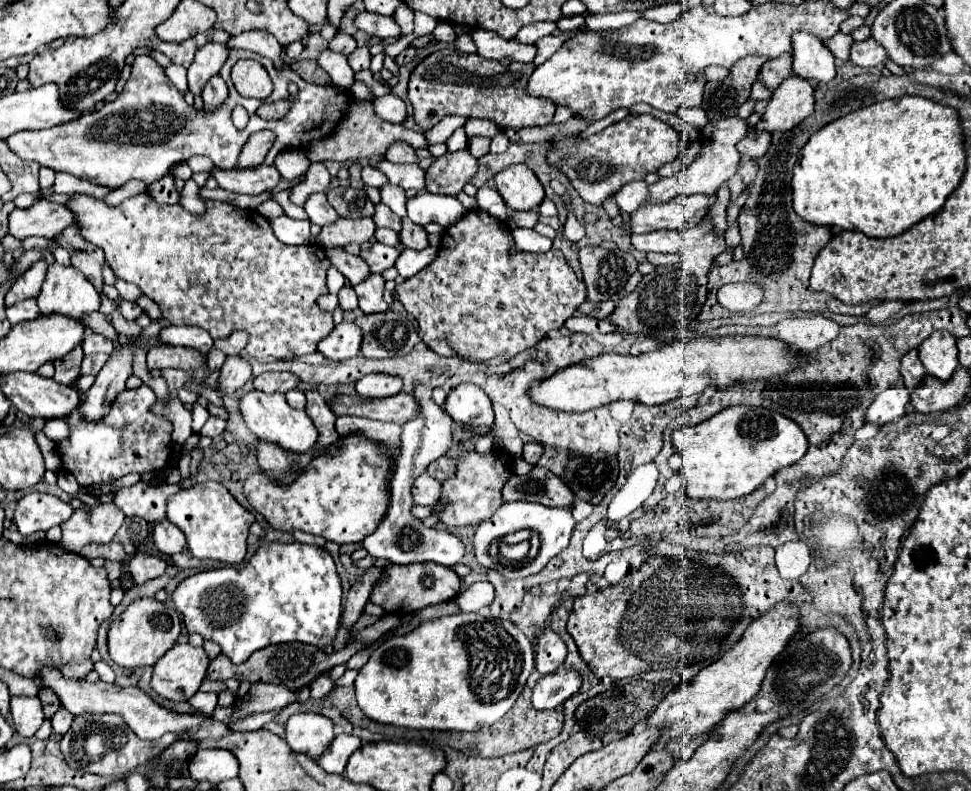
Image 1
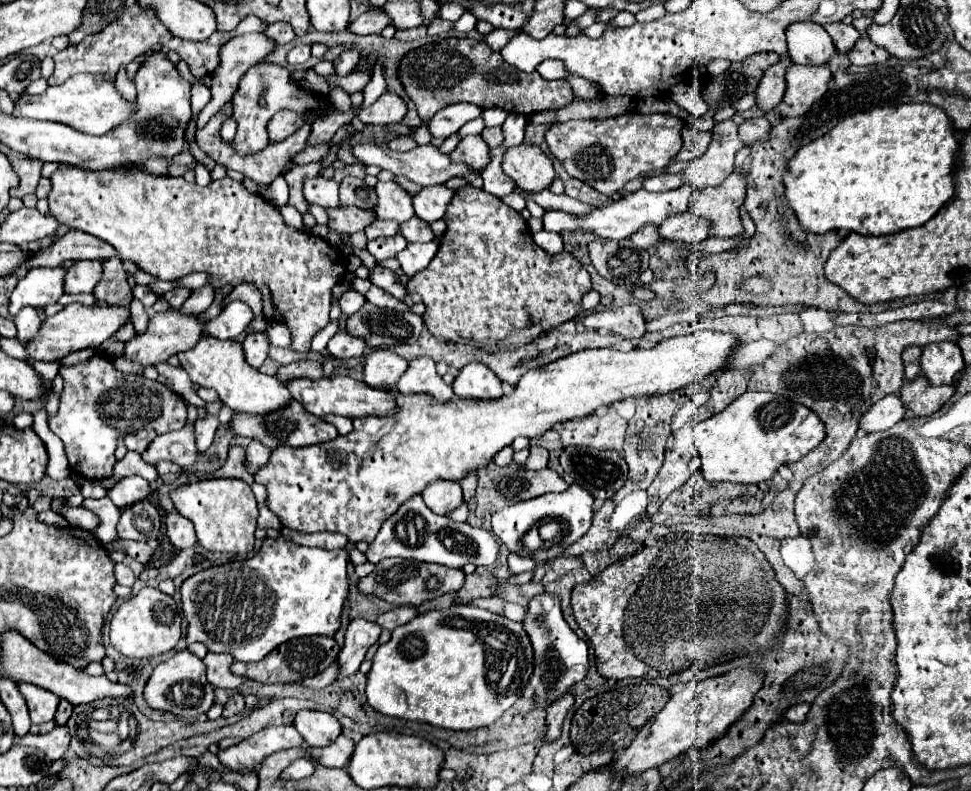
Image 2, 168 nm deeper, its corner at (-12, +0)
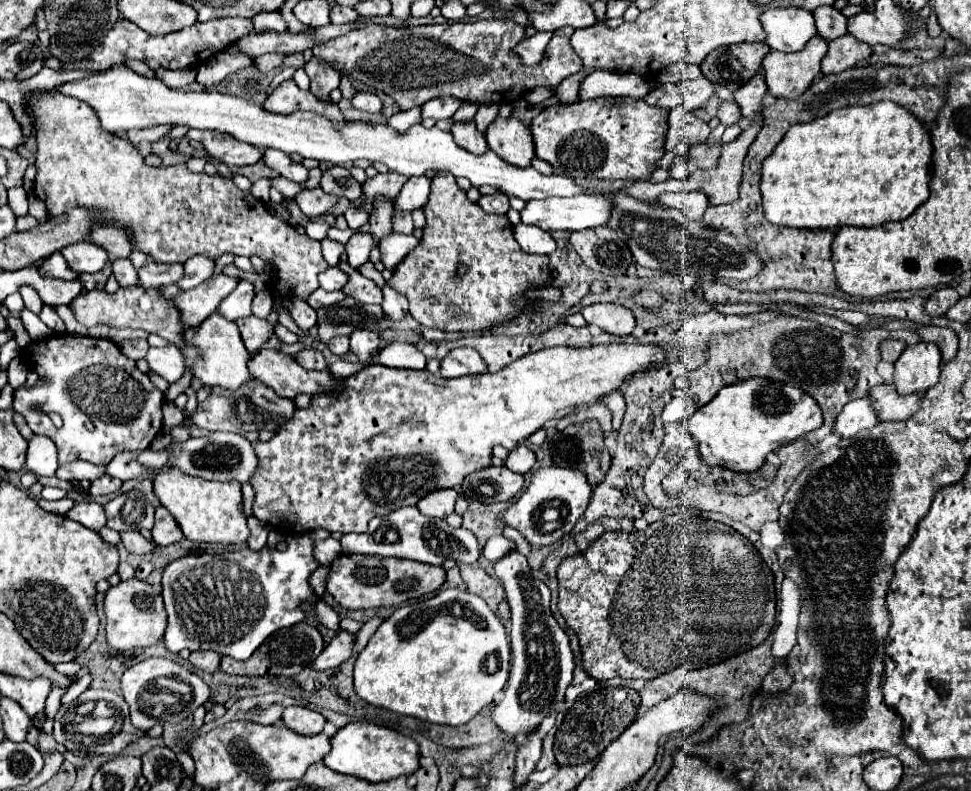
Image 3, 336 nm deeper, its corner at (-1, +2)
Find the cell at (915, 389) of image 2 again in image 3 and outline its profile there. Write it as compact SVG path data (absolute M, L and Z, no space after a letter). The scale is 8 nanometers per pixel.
M877 385L869 391L873 407L881 421L903 421L909 419L921 407L921 395L895 393L893 385Z

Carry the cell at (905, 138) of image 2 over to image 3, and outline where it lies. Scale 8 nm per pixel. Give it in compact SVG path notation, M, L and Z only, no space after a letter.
M893 101L831 111L817 121L789 129L775 151L763 161L761 193L765 217L781 227L813 231L845 225L879 227L889 221L901 221L929 199L931 153L931 135L925 125Z

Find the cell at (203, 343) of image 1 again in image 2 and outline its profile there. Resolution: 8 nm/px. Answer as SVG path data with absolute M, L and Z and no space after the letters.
M232 301L222 309L216 319L208 321L204 335L218 335L218 339L234 339L248 327L252 319L254 313L244 301Z

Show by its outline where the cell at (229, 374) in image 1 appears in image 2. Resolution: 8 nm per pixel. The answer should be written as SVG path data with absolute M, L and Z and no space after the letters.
M250 333L244 339L242 345L244 345L246 361L250 361L252 367L260 367L264 363L264 359L268 357L270 341L268 341L268 335L266 333Z

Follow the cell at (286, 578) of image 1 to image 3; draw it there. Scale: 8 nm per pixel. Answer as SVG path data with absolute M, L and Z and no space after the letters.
M307 533L287 537L285 551L275 547L263 547L261 551L253 551L249 547L223 555L191 555L177 559L167 565L163 573L163 601L167 609L167 629L165 629L165 645L171 653L179 653L181 649L189 651L215 651L219 655L229 655L233 659L249 659L253 651L275 631L297 625L305 621L305 611L301 609L305 603L315 603L317 595L309 585L311 573L319 569L319 561L313 557L313 539Z

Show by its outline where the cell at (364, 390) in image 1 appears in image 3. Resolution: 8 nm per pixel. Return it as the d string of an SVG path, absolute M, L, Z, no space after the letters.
M357 329L351 337L351 351L359 357L361 363L367 363L371 357L379 353L379 335L369 329Z

